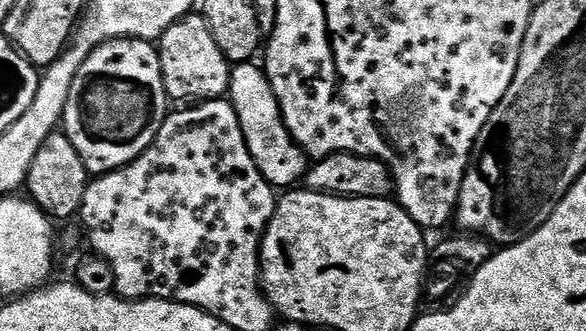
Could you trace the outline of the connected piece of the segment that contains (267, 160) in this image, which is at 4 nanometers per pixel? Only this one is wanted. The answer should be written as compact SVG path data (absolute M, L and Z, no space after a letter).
M250 62L234 67L231 72L231 83L227 93L235 114L241 123L243 138L249 147L251 158L259 166L259 174L267 178L267 182L275 190L289 190L296 182L304 181L307 171L307 157L302 148L290 137L287 126L281 119L279 102L273 99L273 91L265 78L264 67Z

